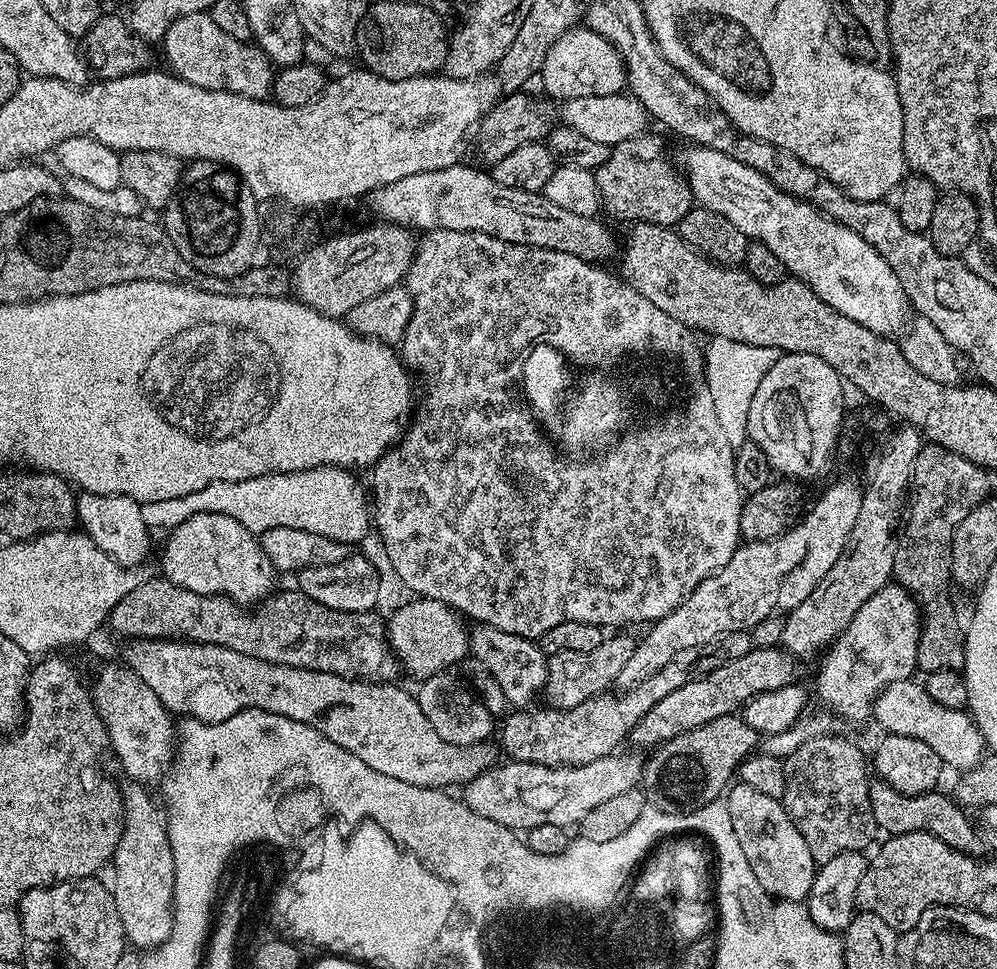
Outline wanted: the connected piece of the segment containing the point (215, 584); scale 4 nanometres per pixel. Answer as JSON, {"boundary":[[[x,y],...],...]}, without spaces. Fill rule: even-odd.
{"boundary":[[[203,512],[186,518],[177,528],[167,533],[168,541],[164,544],[163,579],[174,582],[174,586],[182,586],[186,590],[194,590],[194,594],[203,596],[226,596],[241,606],[256,606],[273,591],[272,576],[274,569],[260,548],[260,541],[253,529],[242,526],[242,522],[234,522],[226,514]]]}

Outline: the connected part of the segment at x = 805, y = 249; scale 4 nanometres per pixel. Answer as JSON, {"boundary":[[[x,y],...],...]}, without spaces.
{"boundary":[[[693,144],[685,149],[678,164],[688,180],[692,199],[699,207],[714,210],[714,214],[722,214],[726,222],[734,222],[734,226],[738,226],[738,230],[742,230],[749,241],[770,246],[770,250],[778,254],[785,269],[795,279],[808,284],[810,290],[814,290],[814,294],[818,294],[818,298],[826,302],[826,306],[834,306],[838,314],[854,318],[854,322],[866,326],[866,330],[874,330],[874,334],[879,336],[896,338],[907,329],[910,323],[910,297],[904,293],[904,288],[898,282],[894,270],[890,270],[886,258],[882,258],[882,254],[878,254],[874,246],[870,246],[870,242],[866,242],[861,236],[854,234],[854,230],[842,226],[837,220],[830,219],[808,201],[778,190],[778,186],[758,174],[758,170],[750,170],[750,166],[742,166],[742,162],[701,144]]]}

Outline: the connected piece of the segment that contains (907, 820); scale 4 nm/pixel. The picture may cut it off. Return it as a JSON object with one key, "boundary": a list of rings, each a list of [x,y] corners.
{"boundary":[[[873,779],[869,786],[870,805],[879,831],[884,834],[888,832],[889,837],[911,832],[929,832],[942,838],[942,842],[946,842],[946,846],[954,850],[979,853],[981,829],[972,825],[972,820],[968,817],[971,815],[951,795],[943,796],[942,793],[943,791],[937,790],[917,796],[904,796],[885,780]]]}

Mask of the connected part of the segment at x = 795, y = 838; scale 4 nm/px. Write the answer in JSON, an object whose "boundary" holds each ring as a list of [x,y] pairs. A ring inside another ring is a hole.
{"boundary":[[[739,782],[727,789],[726,803],[730,810],[732,836],[742,842],[746,862],[750,862],[754,878],[758,878],[758,886],[765,888],[777,900],[807,901],[818,865],[811,857],[810,849],[785,805],[774,798],[766,798],[766,794],[750,790],[750,786]]]}

